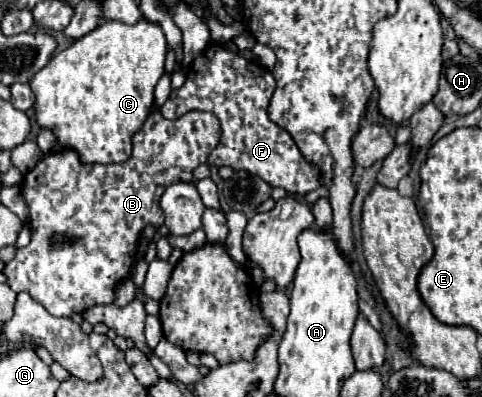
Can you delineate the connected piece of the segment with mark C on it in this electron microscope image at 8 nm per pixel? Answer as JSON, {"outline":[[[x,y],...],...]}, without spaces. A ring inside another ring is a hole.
{"outline":[[[103,20],[93,32],[75,40],[69,48],[55,54],[51,62],[39,70],[31,80],[35,94],[35,118],[37,124],[57,134],[57,140],[77,150],[83,162],[123,162],[131,156],[131,136],[143,126],[153,104],[153,90],[165,74],[167,40],[163,30],[149,20],[137,24],[125,24],[119,20]]]}

